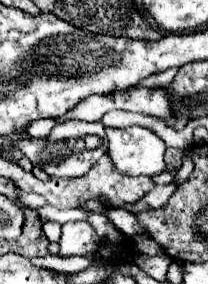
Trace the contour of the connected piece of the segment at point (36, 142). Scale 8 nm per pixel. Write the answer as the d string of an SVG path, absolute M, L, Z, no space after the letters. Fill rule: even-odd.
M64 121L60 125L56 125L52 129L52 133L46 139L34 139L34 137L22 137L20 141L20 151L30 159L30 163L36 167L40 167L42 171L46 171L48 175L54 177L68 177L68 179L76 179L80 175L86 175L96 161L106 153L106 133L104 133L104 125L102 123L86 123L86 121ZM88 135L96 135L102 139L98 149L86 149L84 147L84 137Z

